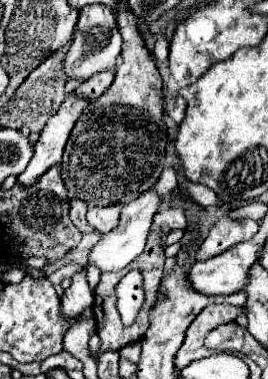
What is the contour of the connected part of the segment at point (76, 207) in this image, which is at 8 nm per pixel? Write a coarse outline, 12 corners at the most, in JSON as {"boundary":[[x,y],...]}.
{"boundary":[[71,199],[71,221],[81,233],[93,233],[87,225],[87,203]]}

